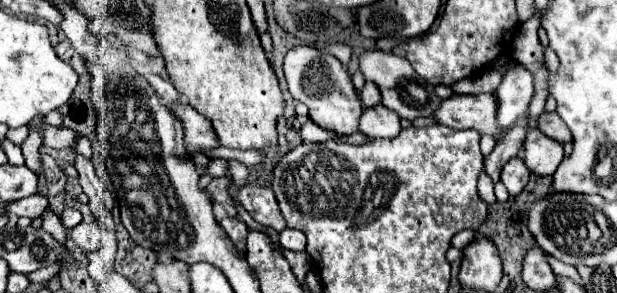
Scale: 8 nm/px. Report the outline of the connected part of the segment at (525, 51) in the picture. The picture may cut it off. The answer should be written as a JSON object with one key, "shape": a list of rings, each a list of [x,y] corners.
{"shape":[[[534,16],[518,28],[512,42],[512,58],[518,60],[522,66],[526,66],[534,74],[536,92],[530,102],[532,122],[544,110],[546,96],[548,96],[548,68],[544,62],[544,48],[538,42],[538,28],[540,28],[540,16]]]}

